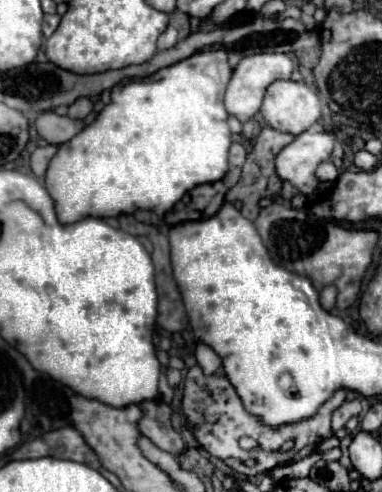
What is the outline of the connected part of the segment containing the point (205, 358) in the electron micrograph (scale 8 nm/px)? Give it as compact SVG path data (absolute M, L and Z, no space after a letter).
M201 341L195 343L195 359L203 367L205 375L213 375L223 367L221 357L217 357L217 353L213 349L209 349L209 345L205 345Z

